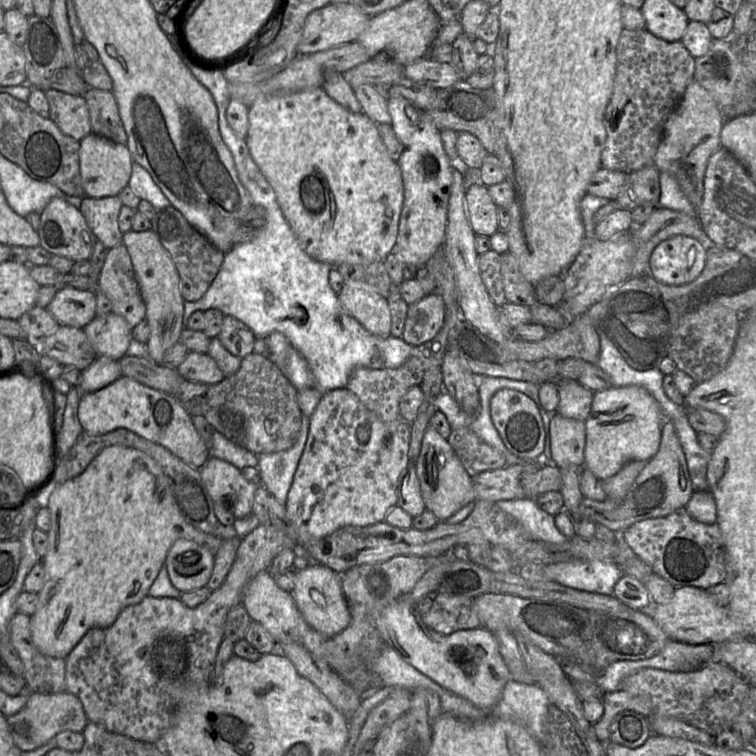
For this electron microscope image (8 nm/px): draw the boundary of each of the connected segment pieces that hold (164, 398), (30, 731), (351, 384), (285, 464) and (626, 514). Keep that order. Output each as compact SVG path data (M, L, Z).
M120 376L94 392L81 393L77 417L82 429L90 435L101 435L125 428L164 446L194 468L200 469L210 457L209 444L201 438L190 414L173 395L150 388L126 376Z
M68 691L59 693L28 692L27 694L26 705L16 714L7 717L12 739L21 751L38 748L61 731L82 732L88 724L88 718L81 701Z
M459 303L448 305L444 325L439 333L433 339L421 345L413 346L410 356L400 367L394 369L357 367L349 375L346 388L355 393L368 409L376 412L384 421L390 422L401 419L399 413L400 399L410 387L421 384L427 370L441 366L448 334L460 319L462 316Z
M302 414L301 429L295 444L281 452L258 455L261 485L285 505L299 460L303 454L310 428L310 417Z
M671 421L662 426L661 443L657 454L652 457L629 488L622 501L606 498L597 501L583 497L577 512L577 521L588 519L600 523L615 533L621 534L636 522L667 516L680 508L686 508L694 493L685 453Z

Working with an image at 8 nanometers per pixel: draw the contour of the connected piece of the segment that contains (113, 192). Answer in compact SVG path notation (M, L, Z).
M91 132L80 140L79 159L81 183L85 196L91 198L116 196L128 186L133 159L127 145Z

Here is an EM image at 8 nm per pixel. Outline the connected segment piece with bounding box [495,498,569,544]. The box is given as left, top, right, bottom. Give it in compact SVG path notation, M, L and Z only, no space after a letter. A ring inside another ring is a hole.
M523 498L495 502L504 512L515 518L531 540L564 544L568 541L557 529L554 517L541 510L535 499Z

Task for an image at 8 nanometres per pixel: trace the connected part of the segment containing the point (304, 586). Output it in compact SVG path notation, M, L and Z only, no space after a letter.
M309 564L304 569L296 570L295 586L290 592L305 621L327 638L341 633L352 620L342 589L341 575L324 564Z

